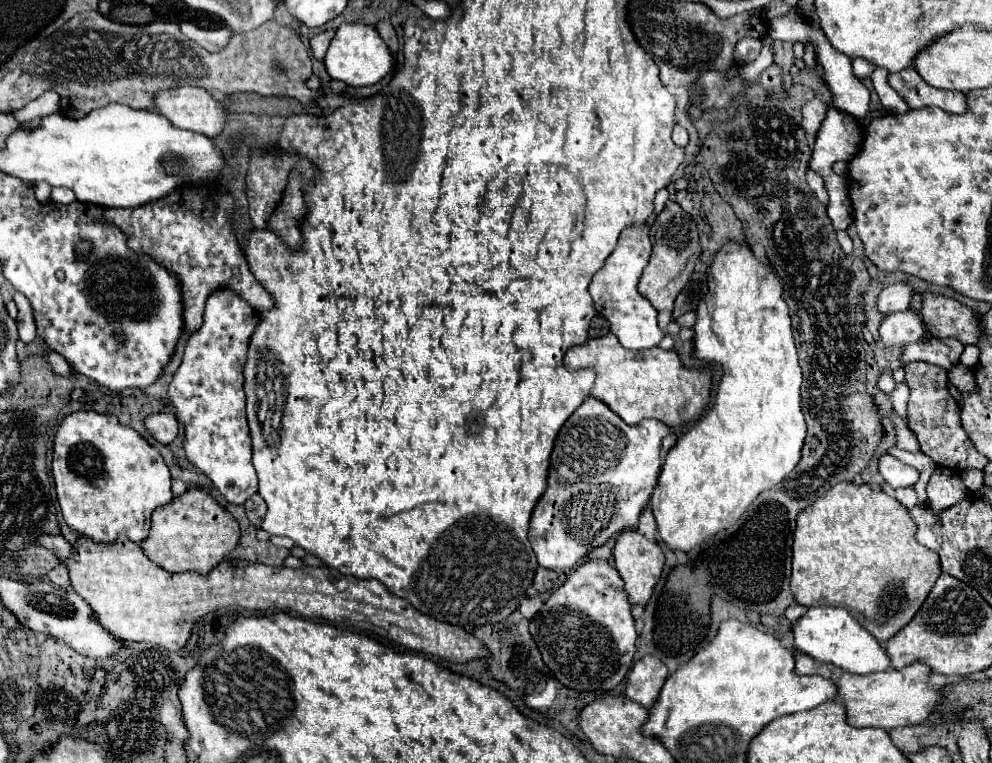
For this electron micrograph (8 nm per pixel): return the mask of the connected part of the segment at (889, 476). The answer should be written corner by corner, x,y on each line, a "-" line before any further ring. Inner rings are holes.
884,454
880,458
878,470
882,474
882,478
892,486
892,488
900,488
900,486
914,486
920,478
916,468
910,468
906,464
902,464
900,460
896,460
890,454

